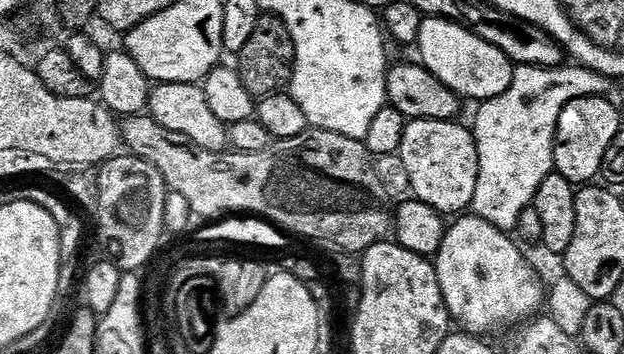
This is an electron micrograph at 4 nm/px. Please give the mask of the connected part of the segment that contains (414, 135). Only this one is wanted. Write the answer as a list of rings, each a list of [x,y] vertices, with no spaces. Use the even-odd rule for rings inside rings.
[[[450,119],[410,120],[401,137],[397,159],[403,162],[407,183],[416,200],[433,210],[451,217],[470,208],[473,193],[477,189],[479,158],[474,134],[459,121]],[[454,211],[459,211],[455,212]],[[452,214],[452,215],[451,215]],[[451,215],[451,216],[450,216]]]

